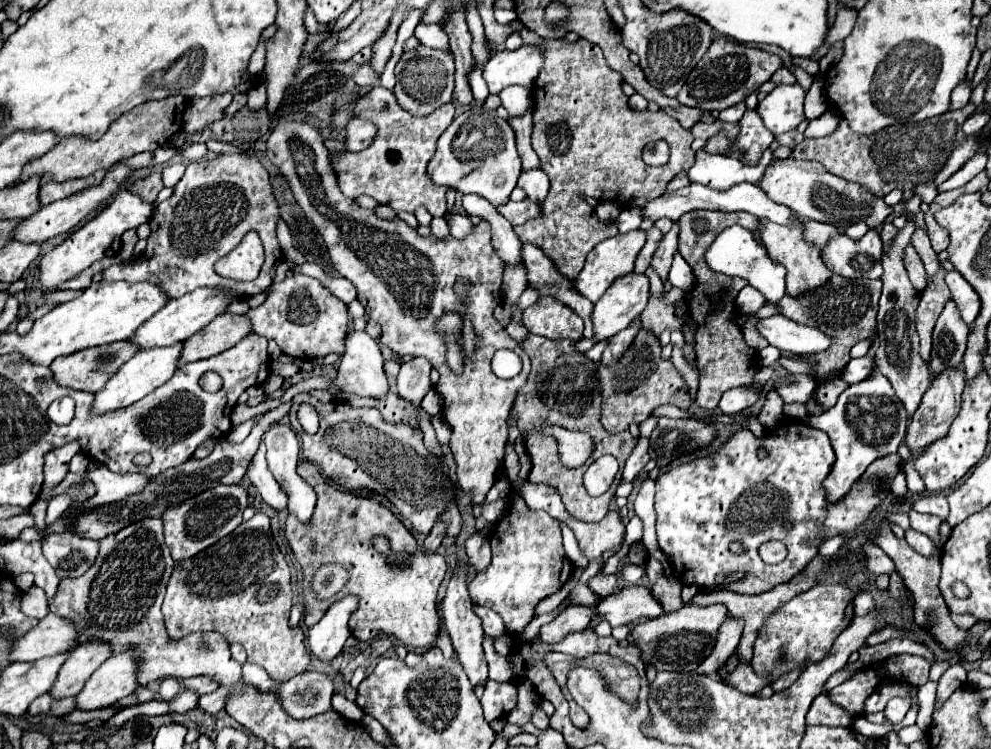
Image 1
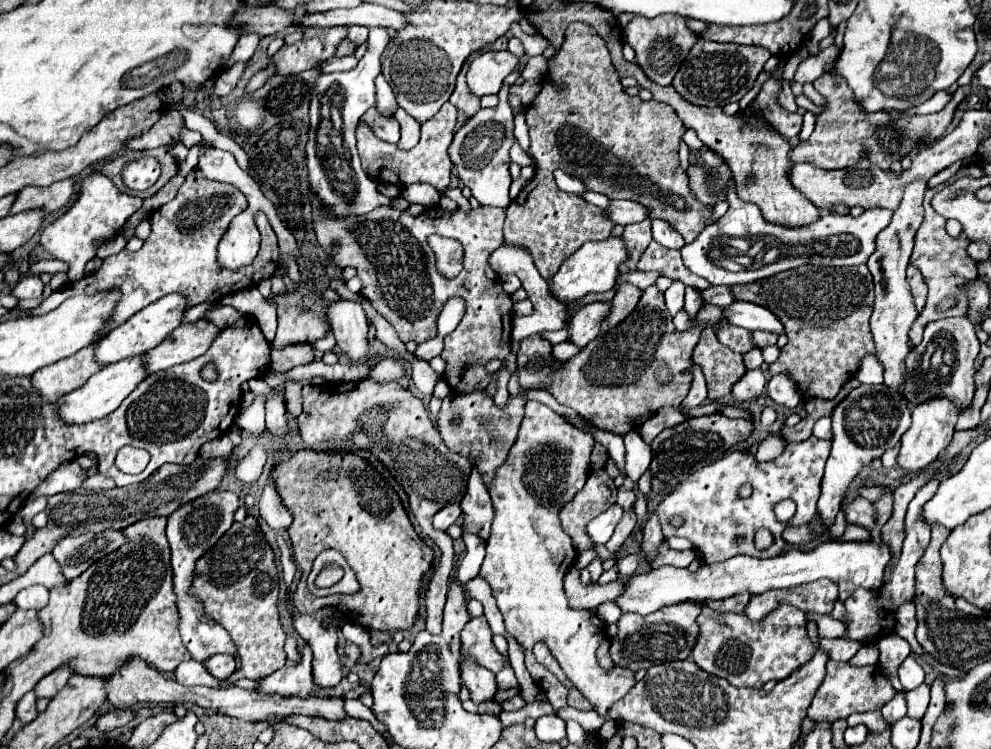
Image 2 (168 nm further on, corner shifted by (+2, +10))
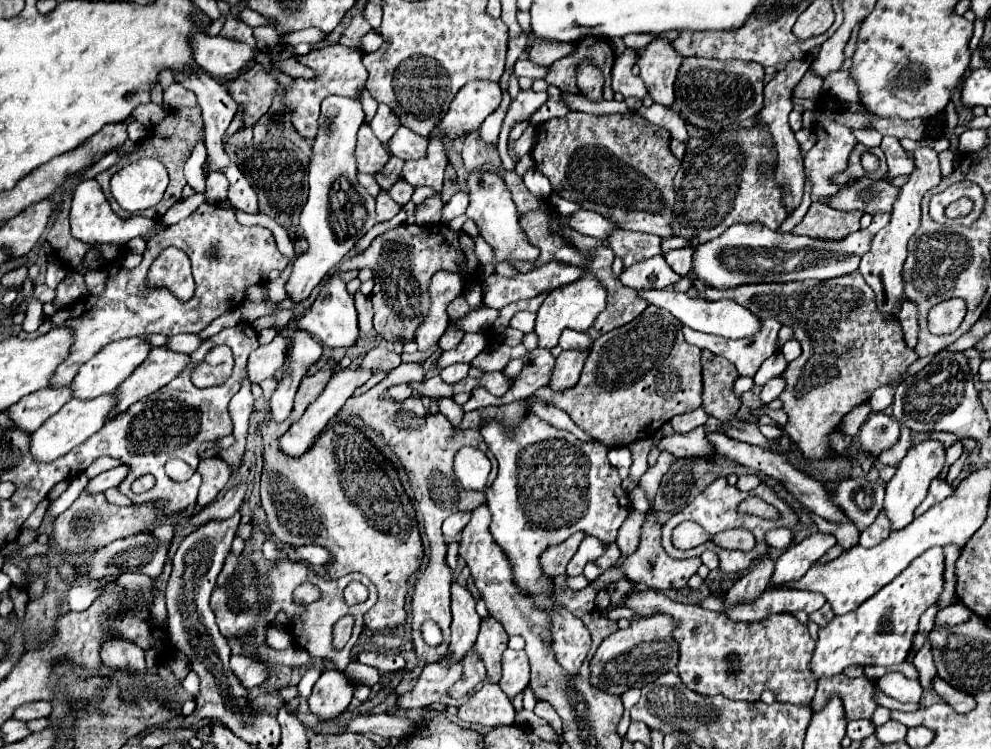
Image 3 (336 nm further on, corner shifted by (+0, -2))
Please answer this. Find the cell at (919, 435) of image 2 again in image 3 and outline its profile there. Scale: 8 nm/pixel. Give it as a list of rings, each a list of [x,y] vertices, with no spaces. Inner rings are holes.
[[[922,441],[916,447],[912,447],[906,453],[906,457],[900,461],[896,475],[886,485],[886,497],[884,497],[884,513],[890,519],[892,531],[904,529],[906,525],[910,525],[914,521],[914,509],[924,501],[932,479],[936,479],[940,475],[942,465],[944,465],[944,455],[946,455],[946,451],[940,445],[940,441]]]

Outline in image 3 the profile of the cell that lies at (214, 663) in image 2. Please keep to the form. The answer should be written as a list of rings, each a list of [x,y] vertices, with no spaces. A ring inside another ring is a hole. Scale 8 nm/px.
[[[232,655],[230,665],[232,665],[232,671],[238,675],[238,679],[242,681],[242,685],[246,685],[248,689],[268,681],[270,677],[270,669],[266,665],[252,661],[246,655]]]

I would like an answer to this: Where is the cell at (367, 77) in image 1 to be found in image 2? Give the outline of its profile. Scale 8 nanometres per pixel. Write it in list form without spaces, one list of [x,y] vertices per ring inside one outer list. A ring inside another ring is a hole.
[[[344,55],[344,57],[332,57],[330,61],[324,61],[320,69],[324,73],[332,73],[332,71],[348,71],[348,69],[354,69],[356,65],[358,65],[356,55]]]

